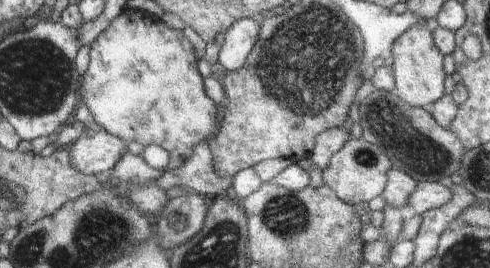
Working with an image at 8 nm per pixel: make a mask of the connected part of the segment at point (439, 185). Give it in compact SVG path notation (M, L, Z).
M421 181L410 196L409 206L417 215L438 209L450 201L451 191L446 182Z

